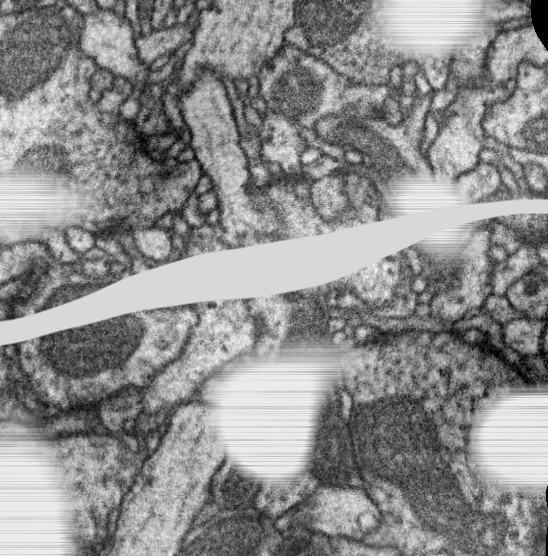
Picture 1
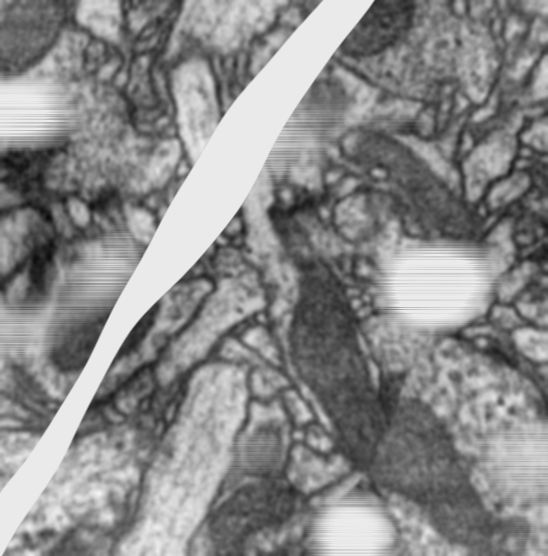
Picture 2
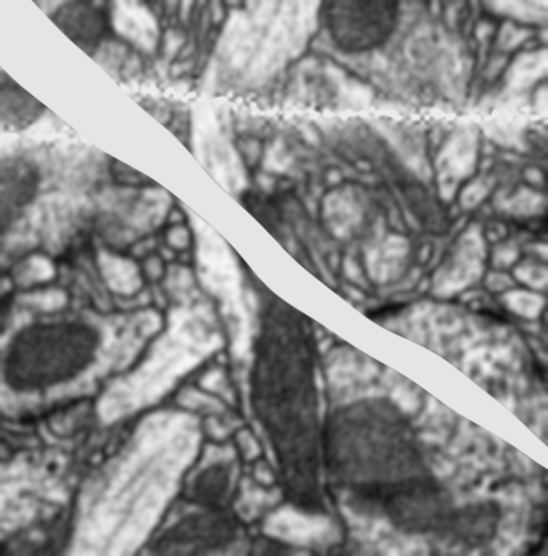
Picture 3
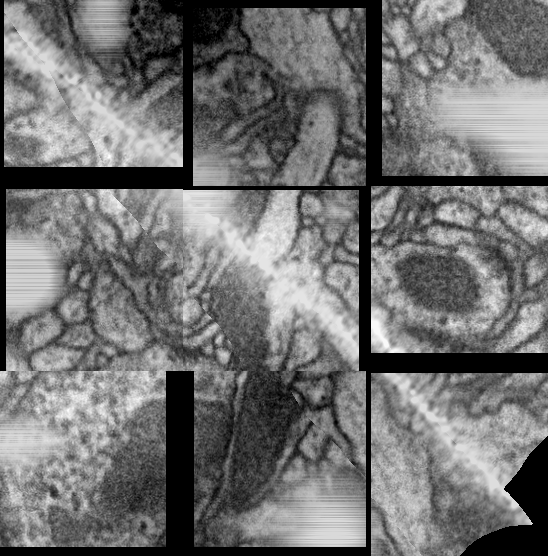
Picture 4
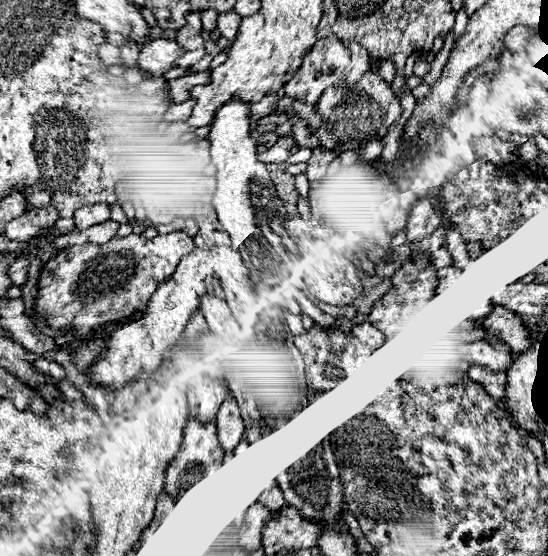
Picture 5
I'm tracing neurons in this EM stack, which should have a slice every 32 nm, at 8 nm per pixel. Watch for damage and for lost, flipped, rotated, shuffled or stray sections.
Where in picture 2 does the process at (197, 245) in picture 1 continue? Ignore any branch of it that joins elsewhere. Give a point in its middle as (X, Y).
(239, 296)

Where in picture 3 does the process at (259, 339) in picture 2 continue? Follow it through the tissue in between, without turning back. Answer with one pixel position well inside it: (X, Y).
(214, 379)

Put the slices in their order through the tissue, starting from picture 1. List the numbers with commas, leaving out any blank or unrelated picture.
1, 2, 3, 4, 5

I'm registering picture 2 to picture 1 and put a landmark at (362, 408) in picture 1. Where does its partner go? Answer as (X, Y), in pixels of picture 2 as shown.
(392, 379)

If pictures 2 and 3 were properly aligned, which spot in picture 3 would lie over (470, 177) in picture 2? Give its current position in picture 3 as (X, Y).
(442, 174)

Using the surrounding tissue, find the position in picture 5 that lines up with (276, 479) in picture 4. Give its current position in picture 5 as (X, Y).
(286, 494)

